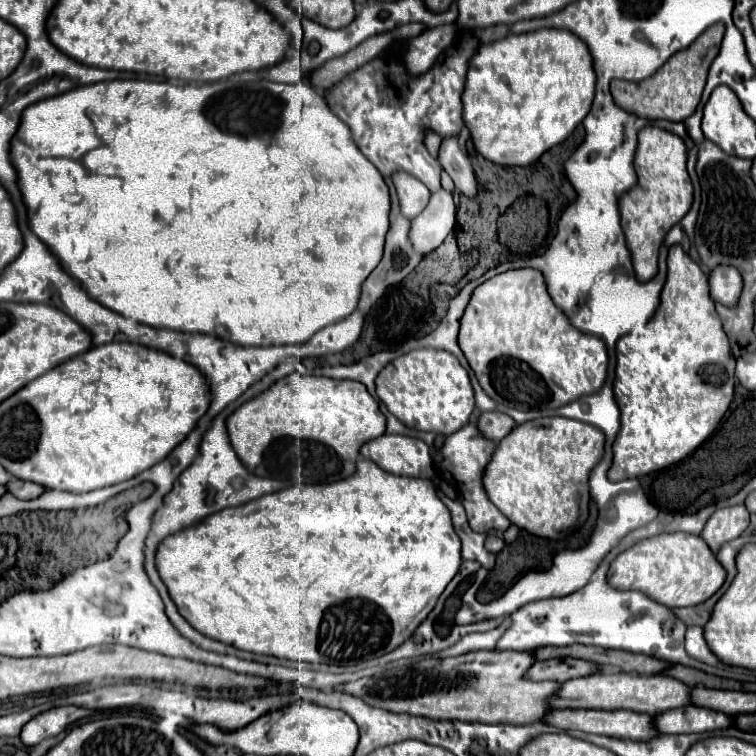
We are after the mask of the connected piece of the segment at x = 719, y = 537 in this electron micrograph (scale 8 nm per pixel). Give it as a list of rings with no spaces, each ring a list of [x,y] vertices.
[[[743,504],[727,506],[717,510],[705,524],[701,536],[709,544],[713,552],[717,552],[723,544],[739,538],[743,530],[749,526],[749,512]]]

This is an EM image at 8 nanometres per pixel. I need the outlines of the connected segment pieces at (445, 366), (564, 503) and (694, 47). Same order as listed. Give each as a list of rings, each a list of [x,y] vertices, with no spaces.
[[[419,348],[411,350],[393,362],[389,362],[377,376],[377,396],[385,402],[387,410],[395,414],[405,426],[423,430],[423,432],[435,432],[449,436],[455,430],[463,428],[469,422],[471,412],[475,410],[475,396],[473,396],[473,386],[469,380],[467,370],[459,364],[459,360],[447,352],[447,350],[435,350],[435,348]]]
[[[537,418],[513,428],[487,466],[483,484],[489,500],[511,524],[541,536],[555,538],[579,520],[581,494],[589,490],[589,474],[605,452],[605,434],[585,422],[569,418]]]
[[[723,22],[713,24],[691,46],[673,54],[659,68],[659,72],[645,78],[641,84],[639,82],[629,82],[629,80],[613,80],[611,82],[611,94],[613,94],[615,104],[621,106],[627,112],[633,112],[633,114],[637,114],[641,118],[649,118],[649,120],[667,118],[667,120],[679,122],[679,120],[689,118],[695,112],[695,108],[701,100],[709,66],[715,60],[715,56],[719,54],[723,36],[725,36],[725,24]]]

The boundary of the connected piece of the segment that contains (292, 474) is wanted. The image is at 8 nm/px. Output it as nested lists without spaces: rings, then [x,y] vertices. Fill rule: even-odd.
[[[293,372],[281,378],[261,396],[245,402],[227,420],[227,432],[237,456],[255,476],[275,478],[289,484],[329,484],[355,474],[359,450],[371,438],[385,434],[387,418],[367,388],[355,380],[331,380]]]

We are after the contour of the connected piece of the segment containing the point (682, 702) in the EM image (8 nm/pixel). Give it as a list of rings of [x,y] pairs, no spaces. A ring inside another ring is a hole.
[[[593,674],[587,678],[575,678],[563,682],[557,696],[551,698],[555,708],[589,708],[589,710],[633,710],[643,714],[661,714],[665,710],[691,706],[691,688],[671,676],[637,676],[637,674]]]

